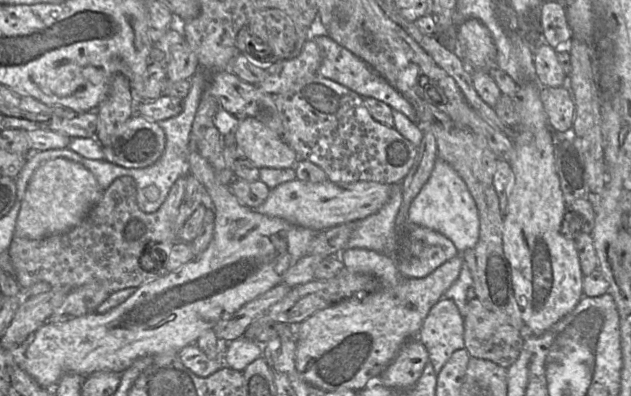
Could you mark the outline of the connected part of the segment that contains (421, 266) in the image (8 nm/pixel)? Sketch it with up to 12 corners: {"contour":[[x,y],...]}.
{"contour":[[419,225],[398,233],[399,272],[422,278],[459,255],[441,233]]}

